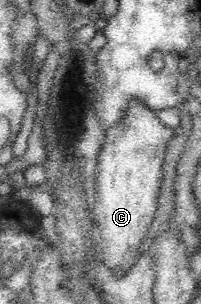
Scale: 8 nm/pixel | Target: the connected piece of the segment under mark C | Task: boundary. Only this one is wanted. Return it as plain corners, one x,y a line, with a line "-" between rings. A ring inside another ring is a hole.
139,101
129,103
123,120
106,130
93,176
93,218
100,233
102,253
99,258
112,271
117,268
125,272
131,270
147,244
145,235
151,233
151,221
157,209
165,148
176,134
175,129
159,121
155,111

